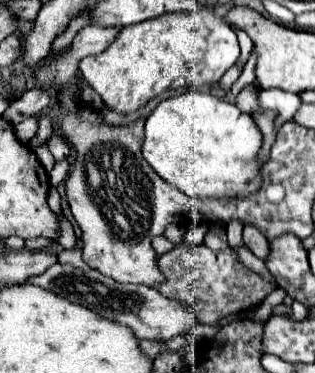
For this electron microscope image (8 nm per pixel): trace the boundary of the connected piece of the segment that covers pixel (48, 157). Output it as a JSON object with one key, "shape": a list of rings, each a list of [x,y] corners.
{"shape":[[[44,144],[44,146],[40,146],[40,148],[36,148],[34,150],[36,152],[36,156],[38,156],[38,160],[42,162],[42,166],[50,172],[52,168],[54,168],[54,156],[50,154],[50,150],[48,150],[48,146]]]}

